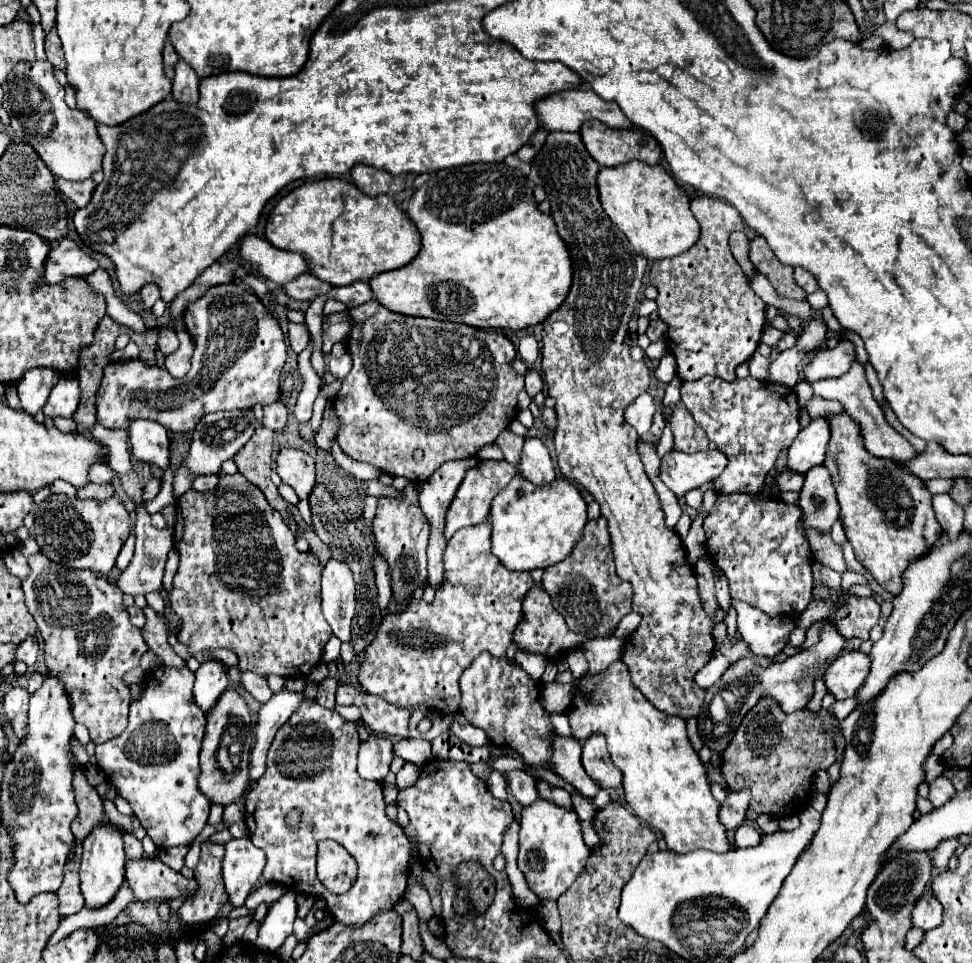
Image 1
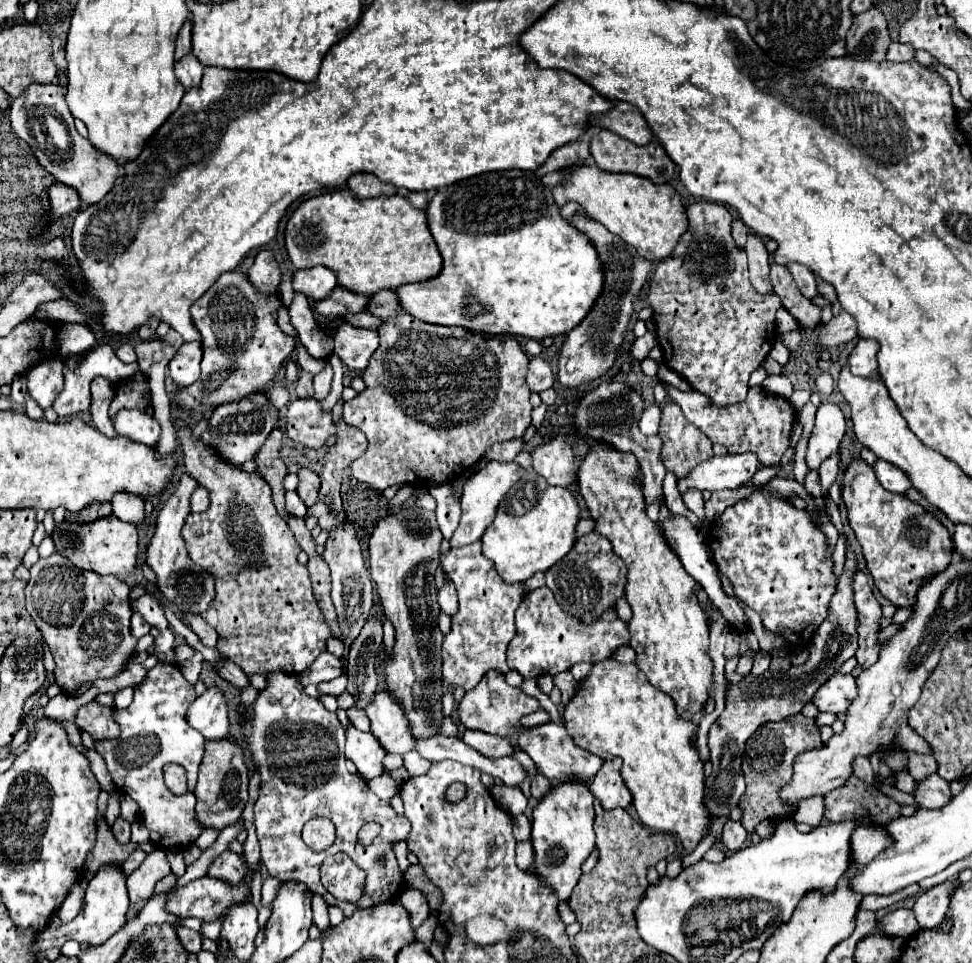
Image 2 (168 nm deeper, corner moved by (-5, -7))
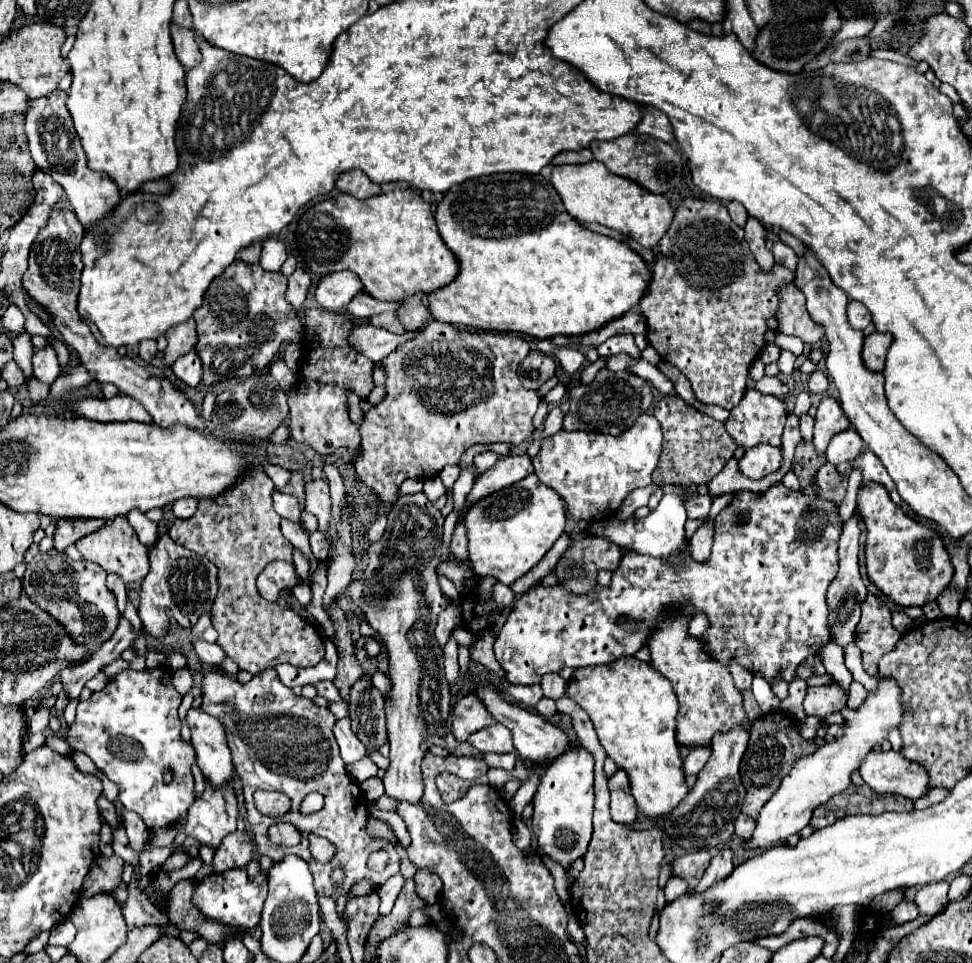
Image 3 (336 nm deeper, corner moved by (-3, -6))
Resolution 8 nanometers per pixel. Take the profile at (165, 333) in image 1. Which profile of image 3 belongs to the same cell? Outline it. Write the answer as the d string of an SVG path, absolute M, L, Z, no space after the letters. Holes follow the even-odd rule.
M189 318L187 322L173 326L167 332L167 350L165 350L165 364L171 366L179 356L191 352L197 344L197 332L195 332L195 320Z

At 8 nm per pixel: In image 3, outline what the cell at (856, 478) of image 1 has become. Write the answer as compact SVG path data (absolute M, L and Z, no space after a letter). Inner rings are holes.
M863 486L857 498L857 512L867 528L865 564L869 580L899 606L925 606L935 602L953 578L953 564L941 536L907 516L881 486Z

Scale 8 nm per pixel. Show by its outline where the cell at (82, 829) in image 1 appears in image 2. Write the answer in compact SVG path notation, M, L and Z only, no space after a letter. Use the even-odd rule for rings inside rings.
M97 817L97 841L85 861L85 877L91 879L97 873L97 869L105 863L119 863L121 865L137 847L141 847L147 855L156 848L151 841L139 844L131 842L127 844L127 847L119 845L111 827L107 825L105 817Z

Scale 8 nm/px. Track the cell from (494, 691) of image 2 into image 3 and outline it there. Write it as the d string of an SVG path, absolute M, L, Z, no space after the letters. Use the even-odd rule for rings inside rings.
M467 694L453 706L451 732L457 742L467 742L467 738L473 732L487 728L491 724L495 724L495 720L491 718L485 704L481 704L481 700L475 694Z

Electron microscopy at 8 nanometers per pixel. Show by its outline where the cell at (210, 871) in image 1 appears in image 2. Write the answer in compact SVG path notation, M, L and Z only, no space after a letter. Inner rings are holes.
M225 851L209 865L207 875L213 879L221 879L229 885L237 885L241 881L241 877L245 875L245 865L237 853Z

